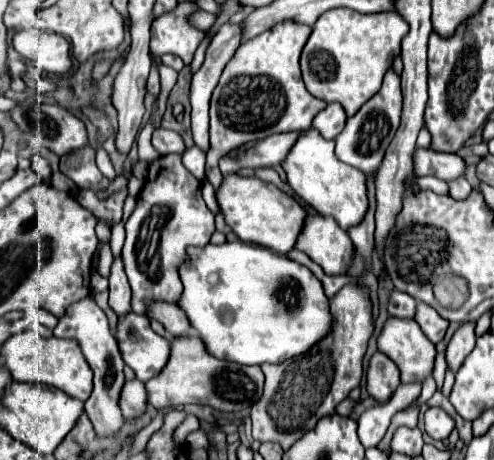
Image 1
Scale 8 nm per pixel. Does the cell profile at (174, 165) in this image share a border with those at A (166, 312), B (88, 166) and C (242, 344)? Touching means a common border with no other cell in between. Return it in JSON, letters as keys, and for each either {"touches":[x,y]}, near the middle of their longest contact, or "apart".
{"A":{"touches":[158,300]},"B":"apart","C":{"touches":[181,263]}}

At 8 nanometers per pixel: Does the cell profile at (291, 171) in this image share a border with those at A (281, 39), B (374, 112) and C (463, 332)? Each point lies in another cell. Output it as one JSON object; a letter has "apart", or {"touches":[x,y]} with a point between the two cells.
{"A":{"touches":[305,129]},"B":{"touches":[344,161]},"C":"apart"}

